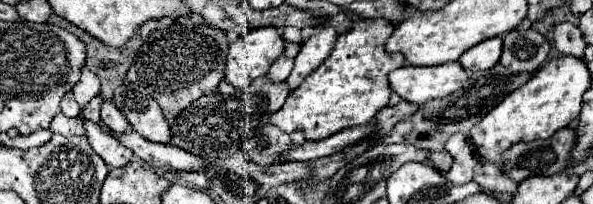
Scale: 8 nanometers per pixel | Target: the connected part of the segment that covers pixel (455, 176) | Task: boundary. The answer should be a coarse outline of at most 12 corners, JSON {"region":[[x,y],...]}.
{"region":[[455,134],[445,144],[453,156],[447,172],[451,184],[473,180],[479,162],[465,134]]}

